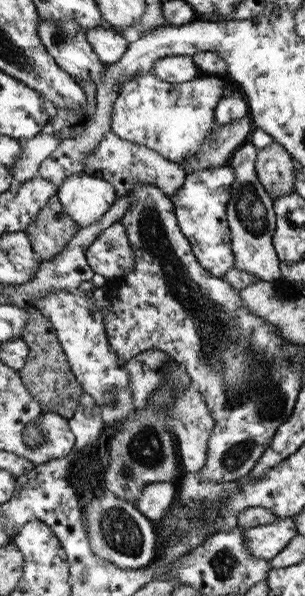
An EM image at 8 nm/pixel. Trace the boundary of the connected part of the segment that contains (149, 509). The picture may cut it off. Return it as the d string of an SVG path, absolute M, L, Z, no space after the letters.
M156 482L147 485L135 507L150 521L159 521L175 503L178 486L173 482Z

